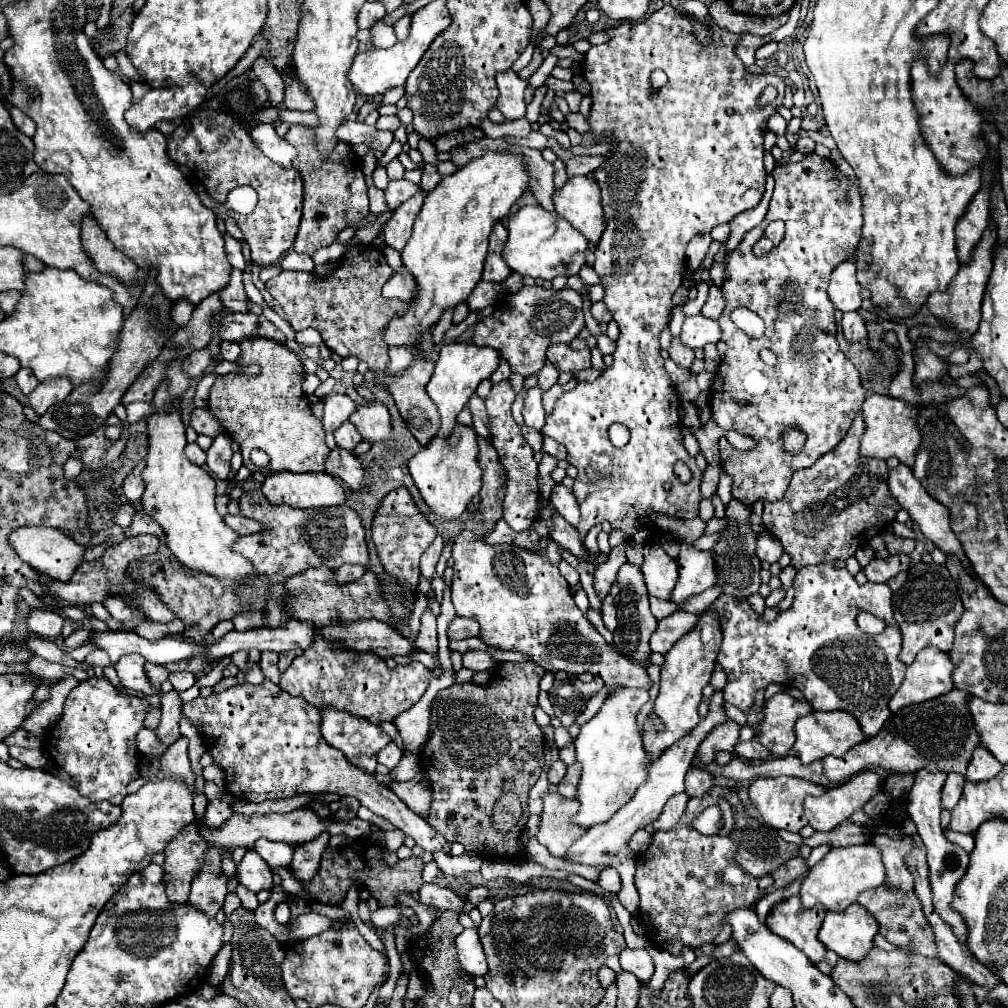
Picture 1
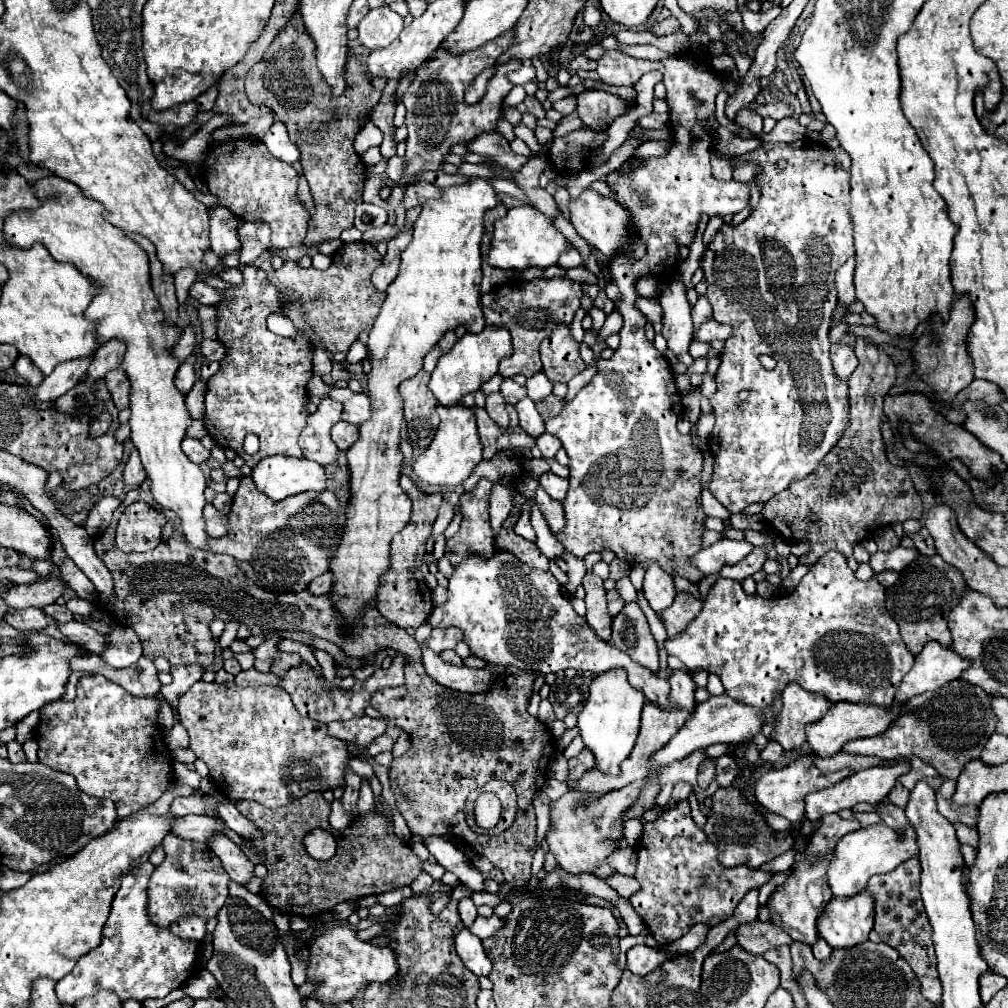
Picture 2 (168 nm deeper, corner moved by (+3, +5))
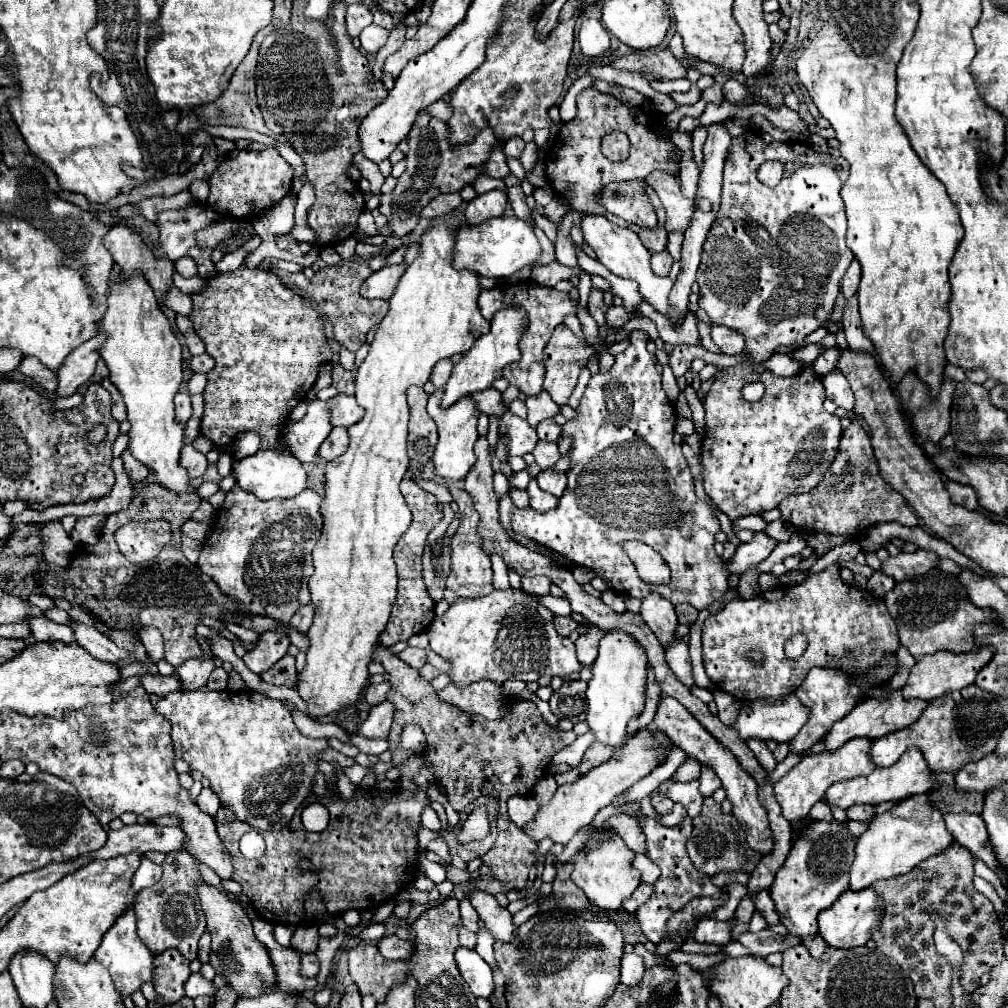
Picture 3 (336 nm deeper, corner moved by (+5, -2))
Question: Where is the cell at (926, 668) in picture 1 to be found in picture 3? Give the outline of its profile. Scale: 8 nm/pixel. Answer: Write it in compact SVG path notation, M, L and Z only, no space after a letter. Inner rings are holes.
M981 648L981 650L971 650L969 654L953 654L953 652L935 652L929 656L923 656L915 662L915 666L909 672L907 684L901 688L905 700L911 698L921 698L921 700L933 700L943 696L945 692L961 690L969 684L973 684L975 674L993 658L993 648Z

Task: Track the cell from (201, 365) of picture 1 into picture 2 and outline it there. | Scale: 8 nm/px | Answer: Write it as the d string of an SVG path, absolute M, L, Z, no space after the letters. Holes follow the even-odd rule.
M183 363L183 365L179 367L179 371L177 371L177 375L175 375L175 385L177 385L179 391L185 393L185 395L193 389L193 385L195 385L195 371L193 371L187 363Z

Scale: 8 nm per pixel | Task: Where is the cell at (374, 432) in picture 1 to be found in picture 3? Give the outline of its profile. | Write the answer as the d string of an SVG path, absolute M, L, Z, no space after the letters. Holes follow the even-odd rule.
M337 394L335 398L327 400L329 410L331 410L331 424L333 426L343 426L349 428L353 424L357 424L365 410L357 404L355 396L347 396L347 394Z

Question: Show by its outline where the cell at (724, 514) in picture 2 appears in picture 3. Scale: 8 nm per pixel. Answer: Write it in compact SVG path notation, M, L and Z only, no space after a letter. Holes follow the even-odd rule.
M743 516L741 520L733 520L733 526L737 530L755 530L755 532L761 532L761 530L765 530L767 522L761 516Z

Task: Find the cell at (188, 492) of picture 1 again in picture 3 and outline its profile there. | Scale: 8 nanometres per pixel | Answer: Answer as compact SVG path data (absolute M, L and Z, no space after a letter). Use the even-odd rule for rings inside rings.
M119 270L119 274L115 274L107 296L107 310L97 322L97 330L107 336L99 348L99 356L111 370L109 378L123 394L127 406L127 420L131 422L129 452L143 462L169 492L181 494L189 490L189 474L179 464L185 424L177 422L173 412L173 396L183 380L181 342L161 312L153 288L139 270Z

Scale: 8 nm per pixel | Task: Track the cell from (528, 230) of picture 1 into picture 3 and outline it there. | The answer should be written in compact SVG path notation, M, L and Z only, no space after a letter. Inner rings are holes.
M515 216L489 218L479 226L461 226L455 244L455 266L471 268L473 272L487 278L505 278L521 268L533 266L541 256L541 244L533 232L533 228Z

